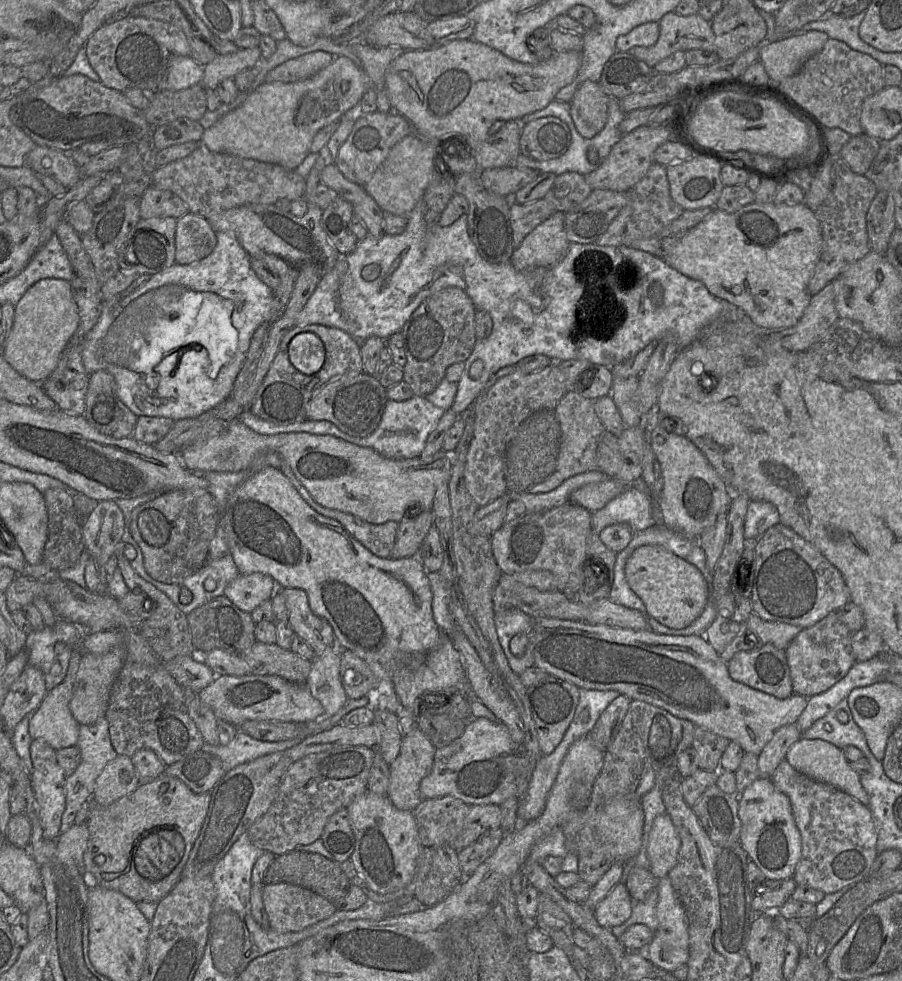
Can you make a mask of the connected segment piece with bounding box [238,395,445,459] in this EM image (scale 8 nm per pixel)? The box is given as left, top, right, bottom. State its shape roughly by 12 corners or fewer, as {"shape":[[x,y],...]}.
{"shape":[[425,397],[387,398],[378,426],[362,438],[326,420],[287,425],[238,420],[262,435],[330,435],[389,459],[421,454],[445,410]]}

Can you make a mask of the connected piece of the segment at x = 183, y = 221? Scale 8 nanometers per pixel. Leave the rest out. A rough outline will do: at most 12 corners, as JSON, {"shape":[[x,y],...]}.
{"shape":[[188,212],[177,219],[175,261],[210,255],[216,232]]}

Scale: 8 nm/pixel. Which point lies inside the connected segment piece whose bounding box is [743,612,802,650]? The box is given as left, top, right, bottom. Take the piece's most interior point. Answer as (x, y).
(778, 634)

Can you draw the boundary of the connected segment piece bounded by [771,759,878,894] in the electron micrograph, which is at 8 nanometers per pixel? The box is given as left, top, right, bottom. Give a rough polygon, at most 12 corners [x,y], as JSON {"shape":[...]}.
{"shape":[[786,759],[801,834],[796,884],[828,894],[878,856],[870,809]]}

